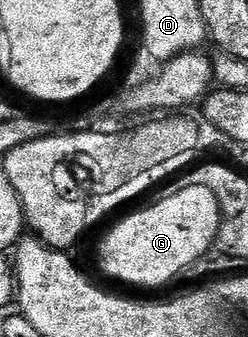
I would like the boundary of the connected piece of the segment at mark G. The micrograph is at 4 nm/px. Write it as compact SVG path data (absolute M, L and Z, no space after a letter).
M185 185L177 193L124 217L104 237L100 261L112 277L128 285L156 289L179 278L190 263L206 255L220 230L220 208L214 191L201 185Z

